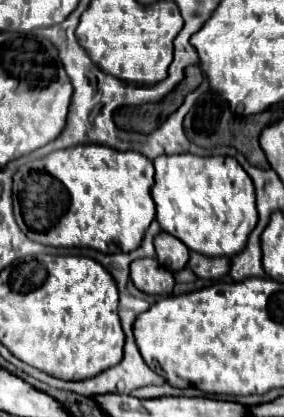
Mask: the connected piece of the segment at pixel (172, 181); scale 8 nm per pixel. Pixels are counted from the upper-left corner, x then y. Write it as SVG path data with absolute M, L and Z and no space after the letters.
M179 154L179 156L159 156L153 160L155 164L155 186L153 186L153 202L157 206L157 222L161 228L175 238L179 238L189 250L195 250L205 256L235 256L245 248L249 232L257 224L257 208L255 208L255 188L247 172L239 166L239 162L231 156L195 156L195 154Z

